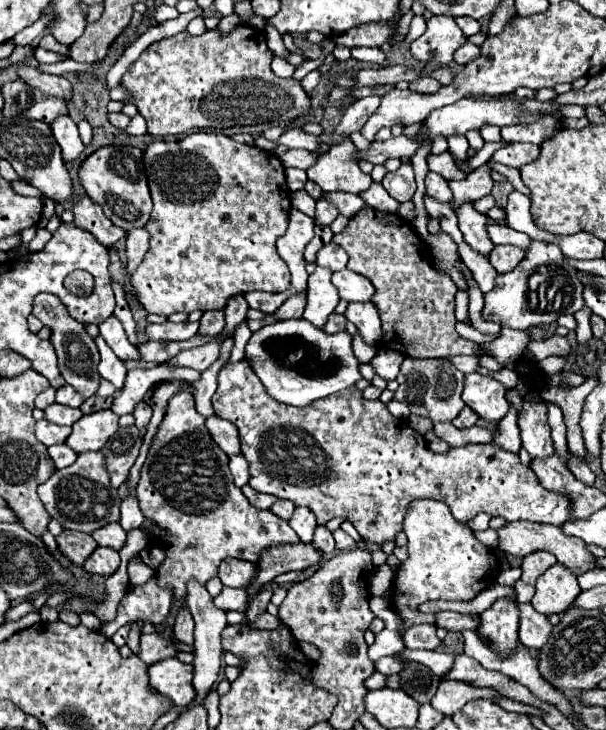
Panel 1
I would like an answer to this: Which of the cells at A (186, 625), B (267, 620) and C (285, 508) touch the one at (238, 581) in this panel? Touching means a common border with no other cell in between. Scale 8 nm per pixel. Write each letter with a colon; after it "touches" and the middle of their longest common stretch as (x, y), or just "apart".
A: apart
B: apart
C: apart

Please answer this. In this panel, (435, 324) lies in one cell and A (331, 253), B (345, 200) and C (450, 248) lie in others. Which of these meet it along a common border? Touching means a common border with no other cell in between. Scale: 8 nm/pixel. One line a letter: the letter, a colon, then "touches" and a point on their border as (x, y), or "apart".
A: touches (344, 250)
B: touches (357, 212)
C: touches (438, 268)

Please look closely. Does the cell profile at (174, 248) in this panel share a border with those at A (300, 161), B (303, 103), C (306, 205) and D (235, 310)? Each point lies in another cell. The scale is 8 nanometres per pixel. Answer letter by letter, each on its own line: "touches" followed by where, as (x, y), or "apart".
A: touches (281, 162)
B: touches (185, 134)
C: touches (290, 199)
D: touches (232, 297)

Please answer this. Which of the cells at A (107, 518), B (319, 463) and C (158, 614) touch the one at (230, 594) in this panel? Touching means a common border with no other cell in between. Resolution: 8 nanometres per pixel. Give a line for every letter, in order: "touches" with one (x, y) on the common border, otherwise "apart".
A: apart
B: apart
C: apart

